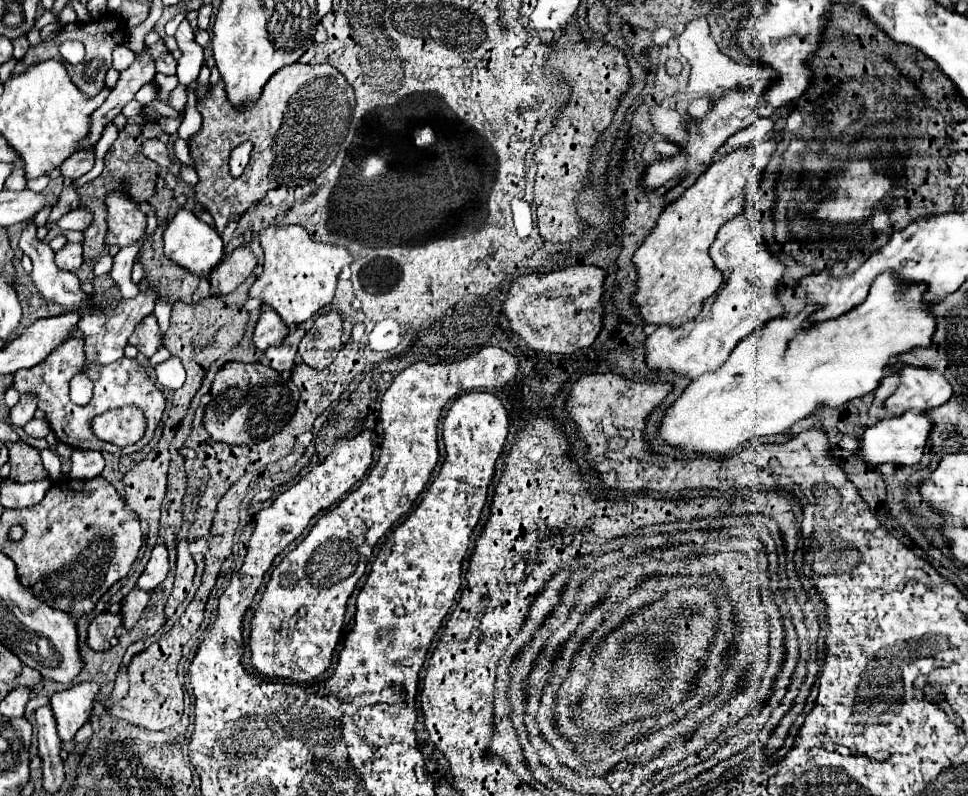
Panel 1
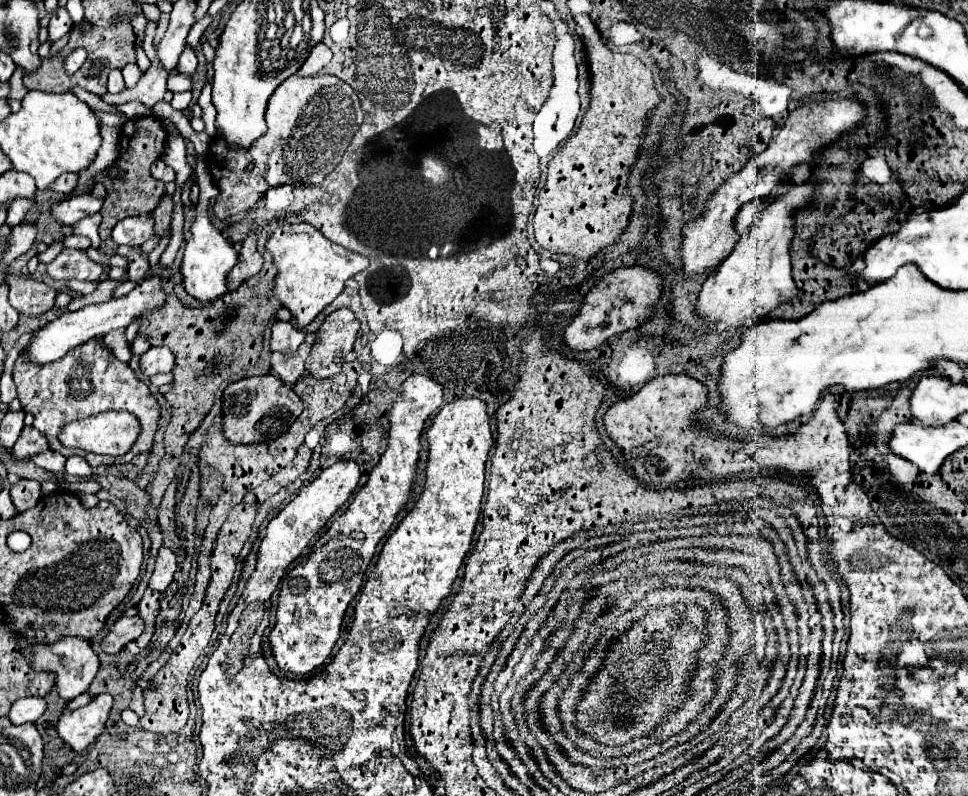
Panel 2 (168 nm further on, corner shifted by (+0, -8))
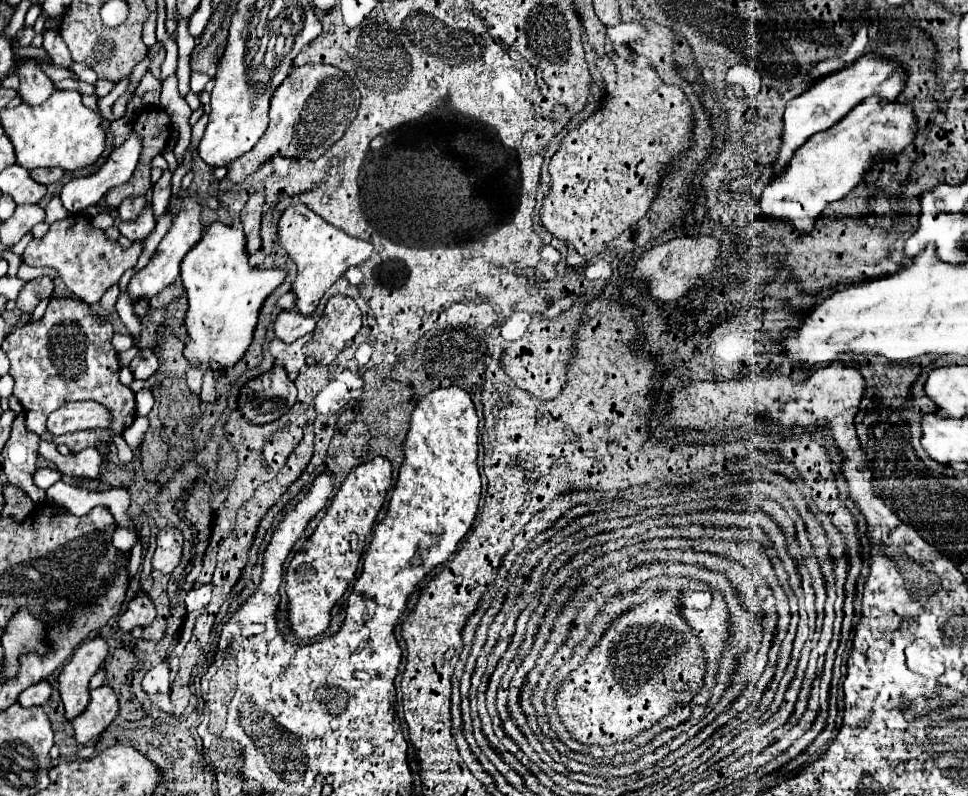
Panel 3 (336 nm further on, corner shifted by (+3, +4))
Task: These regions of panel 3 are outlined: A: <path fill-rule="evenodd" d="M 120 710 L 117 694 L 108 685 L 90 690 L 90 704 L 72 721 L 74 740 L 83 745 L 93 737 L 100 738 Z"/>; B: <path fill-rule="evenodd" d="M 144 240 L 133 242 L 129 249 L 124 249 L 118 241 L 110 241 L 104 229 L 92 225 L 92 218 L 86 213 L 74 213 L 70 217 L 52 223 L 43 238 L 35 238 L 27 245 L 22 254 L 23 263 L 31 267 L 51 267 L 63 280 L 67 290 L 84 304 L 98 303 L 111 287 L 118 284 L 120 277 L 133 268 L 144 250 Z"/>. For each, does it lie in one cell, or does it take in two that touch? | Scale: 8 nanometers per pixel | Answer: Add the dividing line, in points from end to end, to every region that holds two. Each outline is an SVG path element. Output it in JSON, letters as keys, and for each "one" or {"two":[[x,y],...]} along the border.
{"A":"one","B":"one"}

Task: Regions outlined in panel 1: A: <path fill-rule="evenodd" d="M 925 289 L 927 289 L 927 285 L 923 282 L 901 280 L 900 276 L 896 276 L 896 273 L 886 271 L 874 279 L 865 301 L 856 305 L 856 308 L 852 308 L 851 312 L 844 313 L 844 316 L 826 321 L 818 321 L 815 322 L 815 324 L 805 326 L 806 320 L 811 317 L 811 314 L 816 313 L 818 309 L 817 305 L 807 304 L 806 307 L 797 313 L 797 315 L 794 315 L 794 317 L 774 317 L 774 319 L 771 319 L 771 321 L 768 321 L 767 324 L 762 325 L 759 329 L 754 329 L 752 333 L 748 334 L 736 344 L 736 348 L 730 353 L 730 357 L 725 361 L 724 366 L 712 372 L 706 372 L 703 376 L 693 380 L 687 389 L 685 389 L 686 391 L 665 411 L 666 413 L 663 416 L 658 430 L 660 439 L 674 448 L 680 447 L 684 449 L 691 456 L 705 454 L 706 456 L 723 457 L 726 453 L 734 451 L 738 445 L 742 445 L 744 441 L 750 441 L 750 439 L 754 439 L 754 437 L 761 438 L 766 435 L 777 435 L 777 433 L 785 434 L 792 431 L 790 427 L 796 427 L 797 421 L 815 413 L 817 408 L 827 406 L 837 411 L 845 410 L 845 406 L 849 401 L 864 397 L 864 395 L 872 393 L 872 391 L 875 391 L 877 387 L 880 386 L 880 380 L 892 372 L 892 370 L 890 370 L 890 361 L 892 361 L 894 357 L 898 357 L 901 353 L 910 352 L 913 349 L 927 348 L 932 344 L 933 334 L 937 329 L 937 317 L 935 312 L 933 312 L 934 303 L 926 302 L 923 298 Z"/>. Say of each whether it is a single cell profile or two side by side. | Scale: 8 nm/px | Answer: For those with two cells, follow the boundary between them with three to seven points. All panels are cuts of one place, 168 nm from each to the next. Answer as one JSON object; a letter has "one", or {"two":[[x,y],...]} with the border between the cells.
{"A":"one"}

